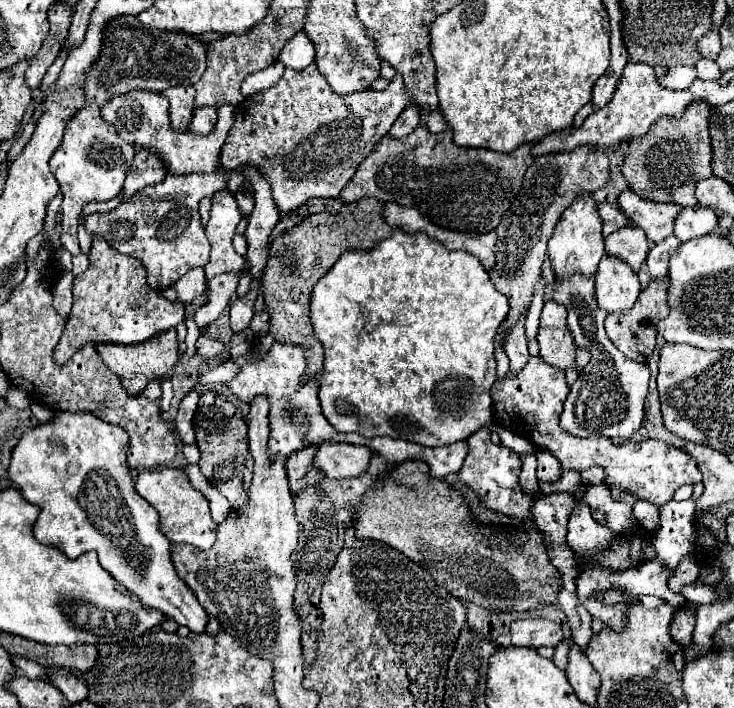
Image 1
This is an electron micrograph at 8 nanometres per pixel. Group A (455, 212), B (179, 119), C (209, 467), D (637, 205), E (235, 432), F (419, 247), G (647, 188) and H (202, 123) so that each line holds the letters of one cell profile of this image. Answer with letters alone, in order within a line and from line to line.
A
B
C E
D
F
G
H

